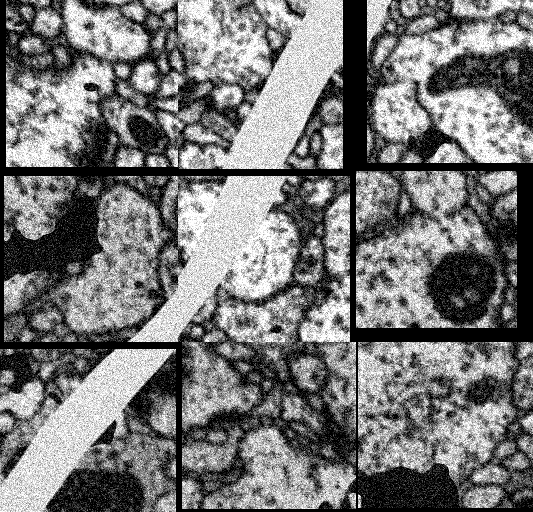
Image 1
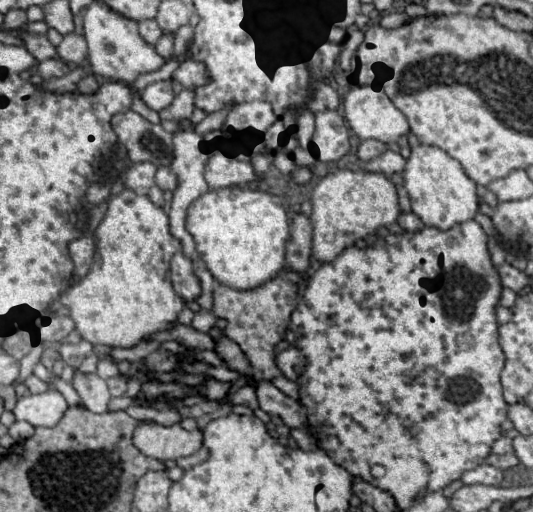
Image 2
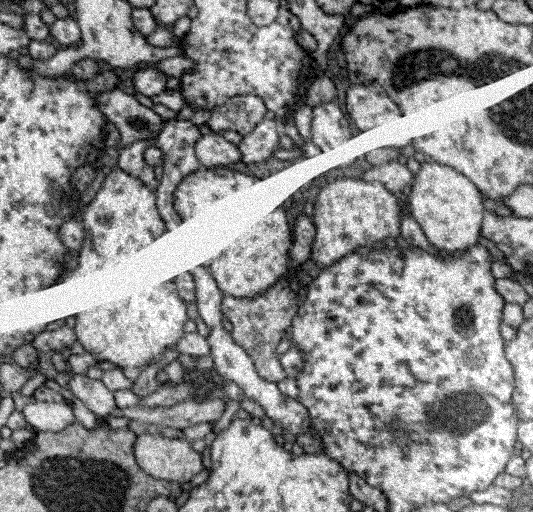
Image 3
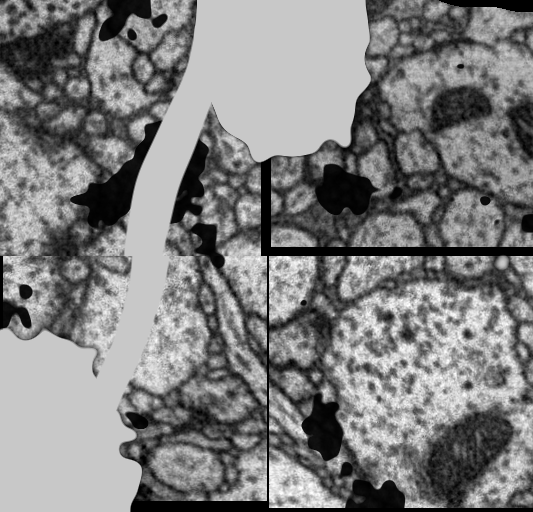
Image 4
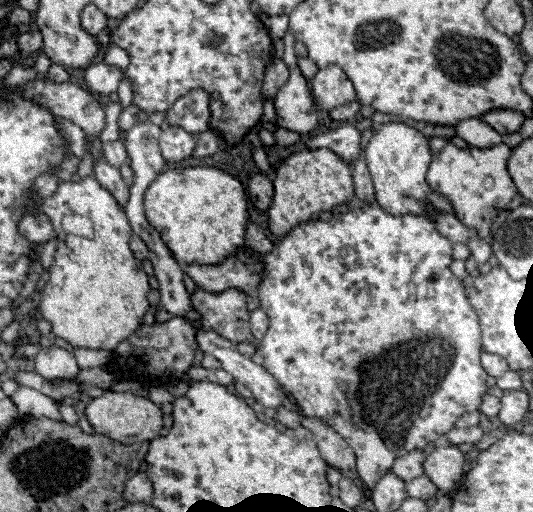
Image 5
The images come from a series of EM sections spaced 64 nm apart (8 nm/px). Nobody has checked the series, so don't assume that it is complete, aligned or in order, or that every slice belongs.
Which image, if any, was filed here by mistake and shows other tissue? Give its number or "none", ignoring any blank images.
none

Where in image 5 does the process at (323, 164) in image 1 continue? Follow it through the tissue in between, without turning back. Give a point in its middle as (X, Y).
(296, 112)

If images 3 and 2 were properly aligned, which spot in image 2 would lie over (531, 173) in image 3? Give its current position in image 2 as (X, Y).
(523, 155)

